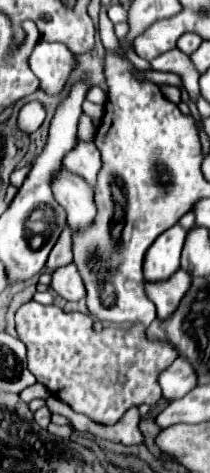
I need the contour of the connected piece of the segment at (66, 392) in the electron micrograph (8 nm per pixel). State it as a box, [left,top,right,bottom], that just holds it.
[16,301,178,423]

